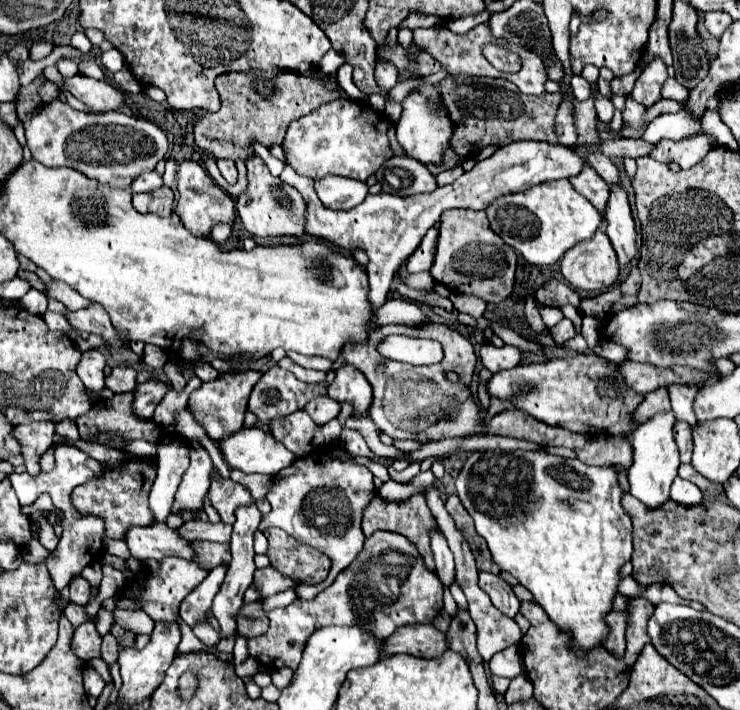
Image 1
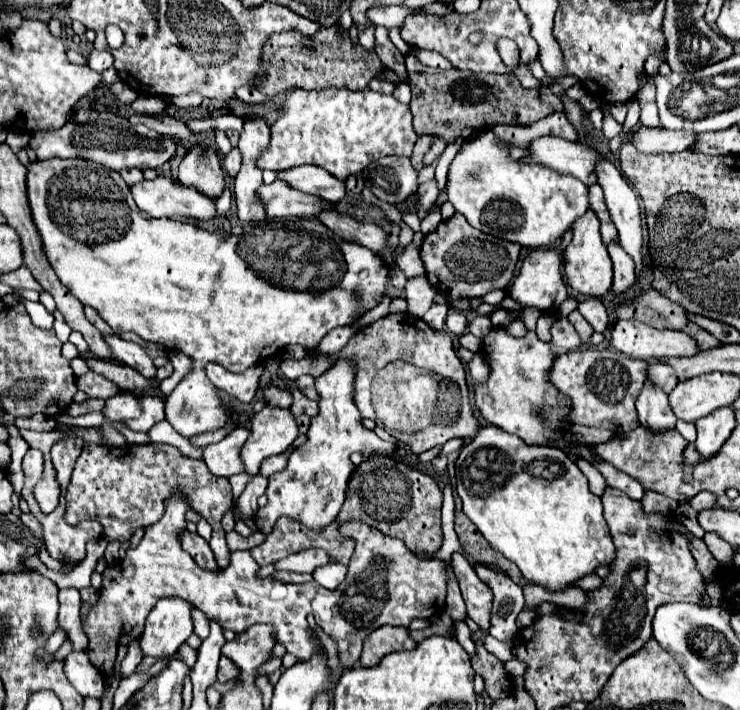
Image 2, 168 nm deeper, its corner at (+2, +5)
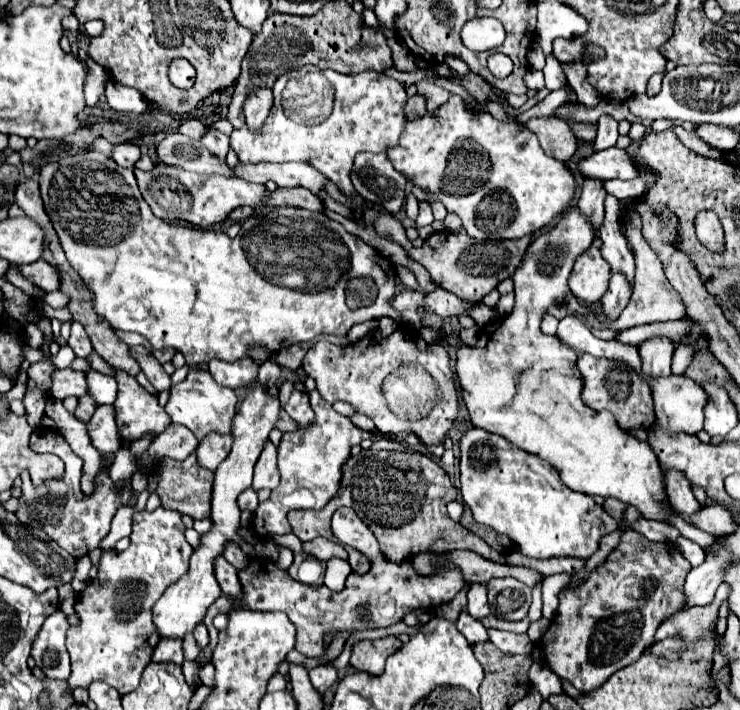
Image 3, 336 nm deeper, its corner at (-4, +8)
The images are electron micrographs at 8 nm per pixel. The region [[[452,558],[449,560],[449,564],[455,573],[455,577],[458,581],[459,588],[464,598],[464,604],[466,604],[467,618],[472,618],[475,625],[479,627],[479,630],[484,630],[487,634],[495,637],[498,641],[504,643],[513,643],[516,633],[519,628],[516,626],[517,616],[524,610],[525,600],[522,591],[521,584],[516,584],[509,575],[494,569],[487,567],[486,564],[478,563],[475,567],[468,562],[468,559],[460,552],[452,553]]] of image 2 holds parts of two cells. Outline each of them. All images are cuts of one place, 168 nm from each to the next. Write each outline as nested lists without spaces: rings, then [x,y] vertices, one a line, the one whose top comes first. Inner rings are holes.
[[[460,552],[452,553],[449,564],[455,573],[459,588],[466,604],[467,618],[472,618],[479,630],[487,632],[491,624],[493,594],[476,574],[474,567]]]
[[[478,563],[474,570],[483,583],[486,583],[490,587],[493,594],[493,605],[491,611],[491,624],[489,624],[489,630],[487,634],[495,637],[498,641],[504,643],[513,643],[516,633],[519,628],[516,626],[517,616],[524,610],[525,600],[522,591],[521,584],[516,584],[509,575],[499,571],[496,572],[494,569],[487,567],[486,564]]]

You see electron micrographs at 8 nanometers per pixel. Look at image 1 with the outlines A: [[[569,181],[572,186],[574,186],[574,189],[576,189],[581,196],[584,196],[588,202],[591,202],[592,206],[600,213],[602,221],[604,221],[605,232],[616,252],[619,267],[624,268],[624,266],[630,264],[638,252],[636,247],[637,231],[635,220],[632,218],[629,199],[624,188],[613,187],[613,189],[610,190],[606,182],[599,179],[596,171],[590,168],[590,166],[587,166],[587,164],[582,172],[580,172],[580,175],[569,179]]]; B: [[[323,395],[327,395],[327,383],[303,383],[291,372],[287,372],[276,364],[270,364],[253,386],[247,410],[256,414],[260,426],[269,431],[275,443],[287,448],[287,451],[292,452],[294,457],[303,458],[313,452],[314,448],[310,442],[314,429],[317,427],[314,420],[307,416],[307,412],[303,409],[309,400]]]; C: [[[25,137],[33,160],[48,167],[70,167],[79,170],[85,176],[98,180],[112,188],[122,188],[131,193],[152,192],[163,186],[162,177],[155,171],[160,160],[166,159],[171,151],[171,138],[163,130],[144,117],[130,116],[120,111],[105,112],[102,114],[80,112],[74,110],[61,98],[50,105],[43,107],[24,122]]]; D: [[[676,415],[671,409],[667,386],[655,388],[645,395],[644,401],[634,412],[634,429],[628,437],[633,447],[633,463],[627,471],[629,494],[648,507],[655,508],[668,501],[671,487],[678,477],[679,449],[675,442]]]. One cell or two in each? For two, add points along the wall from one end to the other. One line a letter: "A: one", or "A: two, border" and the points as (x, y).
A: two, border (610, 190), (606, 206), (604, 221)
B: two, border (302, 410), (297, 409), (287, 415), (273, 418), (264, 426)
C: two, border (154, 171), (148, 170), (139, 174), (129, 185), (131, 190)
D: two, border (671, 409), (655, 412), (634, 428)

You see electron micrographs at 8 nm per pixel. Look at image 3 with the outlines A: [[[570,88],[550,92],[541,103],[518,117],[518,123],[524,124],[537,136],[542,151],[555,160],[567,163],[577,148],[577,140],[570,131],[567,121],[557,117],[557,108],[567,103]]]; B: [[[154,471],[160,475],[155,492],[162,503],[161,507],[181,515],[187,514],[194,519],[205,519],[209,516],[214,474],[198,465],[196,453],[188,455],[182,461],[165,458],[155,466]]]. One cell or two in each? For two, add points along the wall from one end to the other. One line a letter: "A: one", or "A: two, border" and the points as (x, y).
A: two, border (556, 117), (532, 117), (523, 123)
B: one

